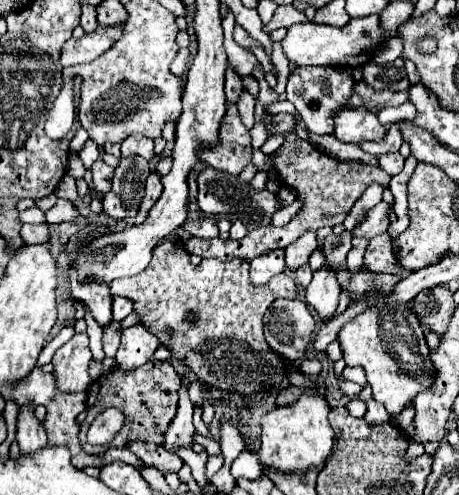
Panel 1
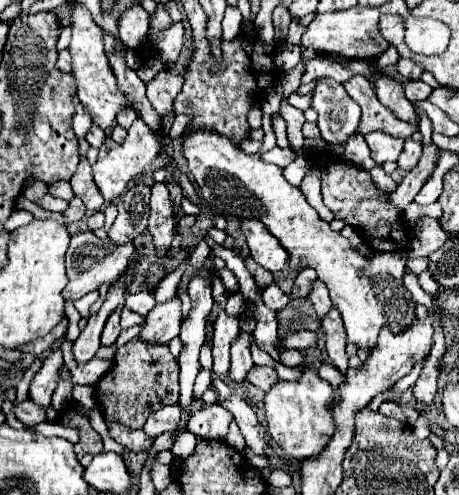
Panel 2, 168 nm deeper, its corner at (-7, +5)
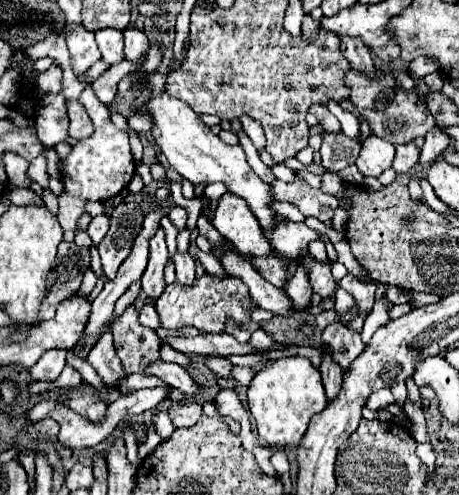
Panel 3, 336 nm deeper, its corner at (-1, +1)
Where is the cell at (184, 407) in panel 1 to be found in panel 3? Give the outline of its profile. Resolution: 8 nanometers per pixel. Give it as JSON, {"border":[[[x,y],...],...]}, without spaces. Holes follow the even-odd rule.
{"border":[[[177,251],[171,259],[173,259],[173,265],[175,265],[177,281],[181,281],[183,285],[191,285],[195,281],[195,261],[191,259],[191,255]]]}

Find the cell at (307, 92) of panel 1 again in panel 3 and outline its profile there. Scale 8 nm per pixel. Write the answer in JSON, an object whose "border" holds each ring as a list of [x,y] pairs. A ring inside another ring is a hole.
{"border":[[[325,133],[323,145],[321,145],[321,165],[331,171],[339,173],[347,165],[353,165],[359,157],[361,143],[343,135],[343,133]]]}

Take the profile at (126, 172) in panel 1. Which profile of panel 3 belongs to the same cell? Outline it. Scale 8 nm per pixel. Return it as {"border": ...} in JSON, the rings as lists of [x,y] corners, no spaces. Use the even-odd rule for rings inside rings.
{"border":[[[119,203],[111,213],[111,227],[103,241],[97,245],[103,265],[105,279],[113,279],[119,265],[127,259],[131,253],[131,245],[141,229],[145,213],[137,203]]]}

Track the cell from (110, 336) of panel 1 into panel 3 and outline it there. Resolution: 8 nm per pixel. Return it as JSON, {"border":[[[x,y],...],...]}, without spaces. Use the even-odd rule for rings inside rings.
{"border":[[[135,281],[135,285],[129,287],[129,289],[125,291],[125,295],[115,303],[115,319],[117,319],[117,317],[119,317],[131,303],[135,303],[139,291],[141,291],[141,281]]]}

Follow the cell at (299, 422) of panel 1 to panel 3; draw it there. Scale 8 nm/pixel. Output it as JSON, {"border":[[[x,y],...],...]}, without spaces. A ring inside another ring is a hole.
{"border":[[[299,355],[281,357],[265,363],[255,373],[247,389],[247,401],[249,401],[249,411],[255,417],[259,435],[271,447],[299,445],[311,417],[327,407],[327,397],[319,369],[315,369],[307,357],[299,357]]]}

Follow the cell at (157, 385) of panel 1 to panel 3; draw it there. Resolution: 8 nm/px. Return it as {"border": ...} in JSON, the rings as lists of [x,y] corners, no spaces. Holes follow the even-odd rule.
{"border":[[[129,305],[125,313],[111,323],[113,345],[127,373],[141,373],[145,365],[159,361],[159,337],[153,329],[139,323],[139,311]]]}

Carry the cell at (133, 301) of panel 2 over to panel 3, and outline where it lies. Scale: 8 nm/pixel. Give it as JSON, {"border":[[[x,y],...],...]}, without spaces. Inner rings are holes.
{"border":[[[149,303],[145,307],[141,307],[141,315],[139,315],[139,321],[143,327],[151,327],[151,329],[159,329],[161,323],[159,323],[159,315],[155,311],[155,307]]]}

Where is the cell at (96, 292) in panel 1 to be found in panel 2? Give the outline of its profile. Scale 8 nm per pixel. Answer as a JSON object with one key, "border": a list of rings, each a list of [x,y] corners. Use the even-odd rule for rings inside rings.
{"border":[[[121,307],[115,309],[115,311],[111,313],[111,317],[107,319],[105,329],[103,329],[103,335],[101,335],[101,345],[111,345],[111,343],[115,343],[115,339],[119,337],[119,333],[121,333],[119,317],[121,317]]]}

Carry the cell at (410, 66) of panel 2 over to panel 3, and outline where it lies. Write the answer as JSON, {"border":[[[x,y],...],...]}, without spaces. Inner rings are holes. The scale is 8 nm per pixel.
{"border":[[[417,57],[409,63],[409,73],[415,77],[415,79],[423,79],[425,75],[429,73],[435,73],[435,71],[441,71],[441,65],[437,59],[433,57]]]}

